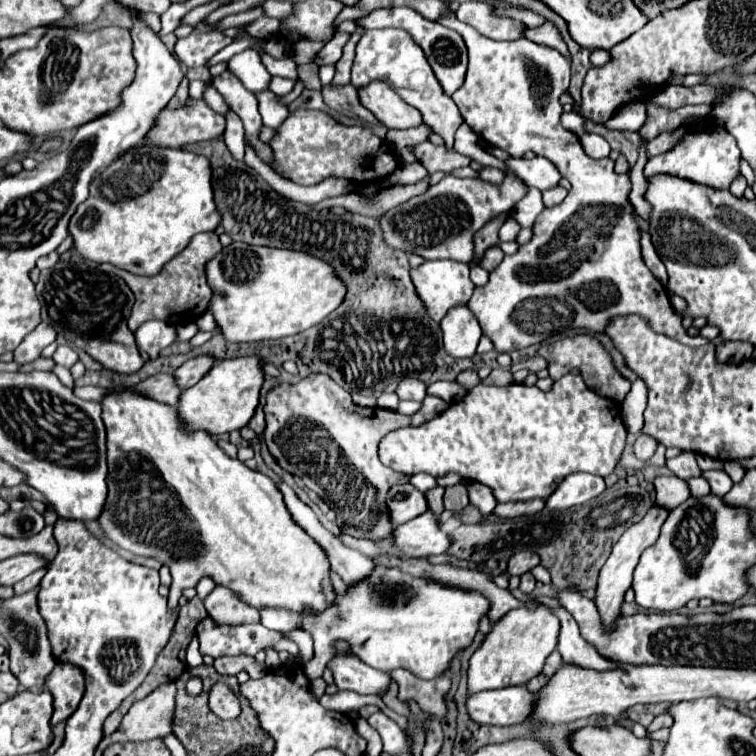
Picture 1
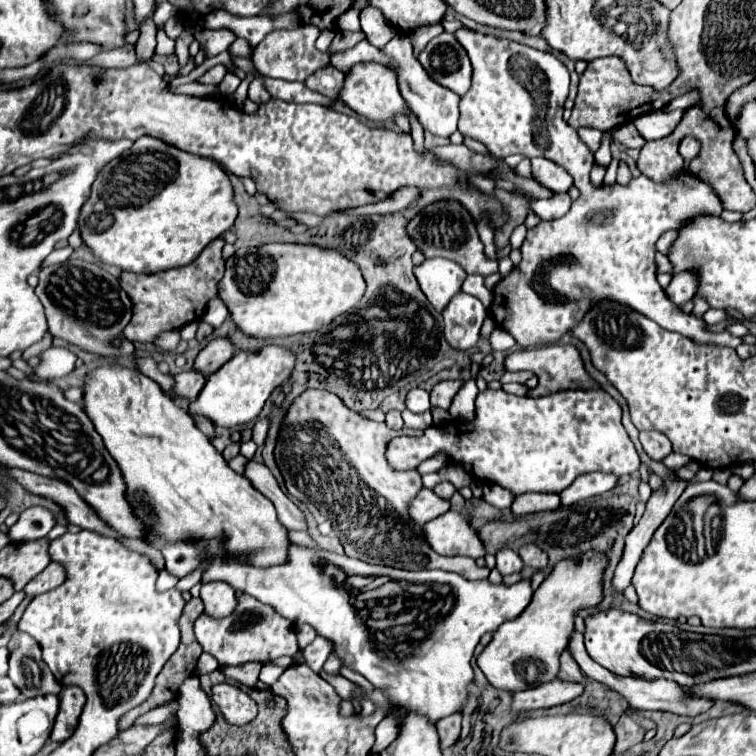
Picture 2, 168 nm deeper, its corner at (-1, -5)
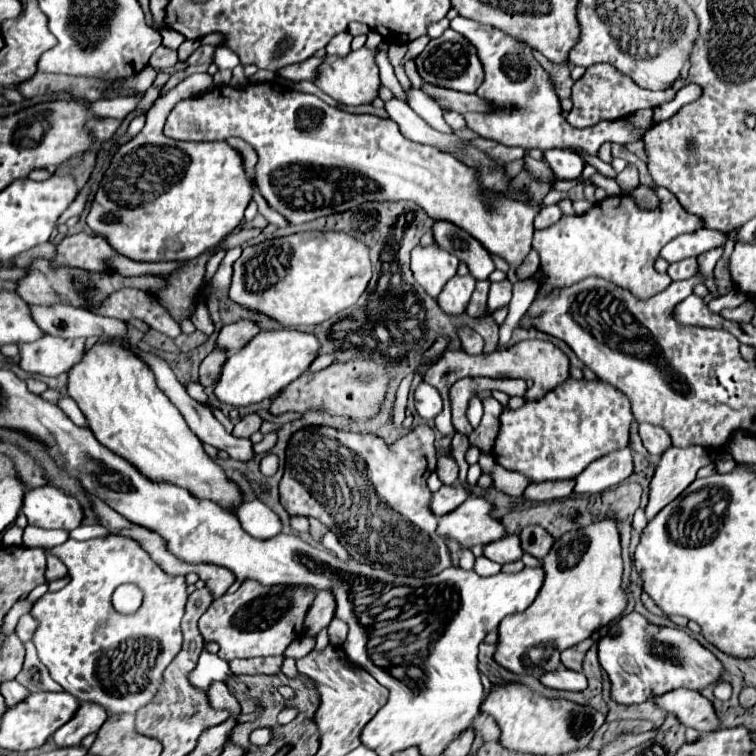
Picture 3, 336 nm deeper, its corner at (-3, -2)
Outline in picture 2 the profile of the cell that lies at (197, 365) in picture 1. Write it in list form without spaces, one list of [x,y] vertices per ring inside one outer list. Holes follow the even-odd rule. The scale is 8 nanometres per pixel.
[[[212,339],[196,357],[194,361],[194,371],[200,371],[200,375],[208,377],[218,367],[222,367],[234,353],[234,347],[228,339]]]

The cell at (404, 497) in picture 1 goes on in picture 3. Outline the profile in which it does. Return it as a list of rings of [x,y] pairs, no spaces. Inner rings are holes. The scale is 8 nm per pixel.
[[[442,486],[438,492],[432,494],[430,508],[440,518],[440,516],[456,510],[468,496],[470,496],[470,490],[464,486]]]

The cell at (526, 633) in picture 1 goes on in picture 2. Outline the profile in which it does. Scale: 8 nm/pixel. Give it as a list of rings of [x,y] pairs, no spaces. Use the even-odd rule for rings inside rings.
[[[596,553],[584,555],[580,563],[558,563],[552,573],[542,581],[542,585],[534,591],[530,605],[516,619],[502,623],[494,631],[492,641],[476,659],[476,665],[482,669],[494,689],[524,691],[538,685],[540,681],[552,681],[558,675],[558,657],[566,649],[566,643],[574,629],[574,613],[582,607],[594,607],[602,601],[604,567],[606,559]],[[526,661],[536,661],[540,665],[538,675],[536,679],[532,679],[532,683],[526,679]]]

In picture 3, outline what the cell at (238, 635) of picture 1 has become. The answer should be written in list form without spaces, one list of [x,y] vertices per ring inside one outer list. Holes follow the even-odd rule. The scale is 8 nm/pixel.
[[[246,580],[234,594],[224,594],[222,598],[216,598],[206,614],[200,618],[200,634],[204,636],[206,642],[218,642],[220,652],[218,656],[226,662],[234,658],[254,658],[254,656],[270,656],[276,652],[276,656],[282,656],[284,650],[302,634],[304,630],[304,618],[314,602],[316,592],[314,588],[290,588],[290,586],[274,586],[274,588],[262,588],[256,580]]]

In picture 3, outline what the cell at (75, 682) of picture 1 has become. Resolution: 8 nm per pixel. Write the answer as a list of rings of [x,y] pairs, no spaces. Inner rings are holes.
[[[82,702],[76,716],[54,734],[56,746],[58,748],[80,746],[80,742],[88,734],[94,734],[94,732],[98,732],[102,728],[106,718],[108,718],[108,712],[102,706],[98,706],[94,702]]]

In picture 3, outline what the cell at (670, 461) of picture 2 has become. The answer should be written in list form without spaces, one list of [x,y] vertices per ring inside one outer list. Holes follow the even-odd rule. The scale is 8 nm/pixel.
[[[670,446],[656,468],[656,474],[650,482],[650,498],[646,506],[646,518],[654,518],[666,504],[670,504],[676,496],[680,496],[690,482],[694,482],[696,472],[712,462],[714,450],[706,446],[686,446],[676,448]]]

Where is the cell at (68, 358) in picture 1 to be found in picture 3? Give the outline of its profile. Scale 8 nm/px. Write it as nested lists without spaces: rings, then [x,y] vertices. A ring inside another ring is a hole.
[[[44,334],[36,342],[18,344],[20,368],[40,376],[60,376],[84,354],[84,338],[54,338]]]

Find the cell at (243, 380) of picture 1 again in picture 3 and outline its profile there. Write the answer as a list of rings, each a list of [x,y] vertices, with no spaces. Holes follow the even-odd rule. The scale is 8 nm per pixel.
[[[290,328],[262,330],[242,350],[226,360],[222,376],[216,384],[216,396],[232,406],[248,406],[262,402],[264,398],[272,398],[310,368],[312,360],[318,356],[318,350],[320,342],[314,334]]]

